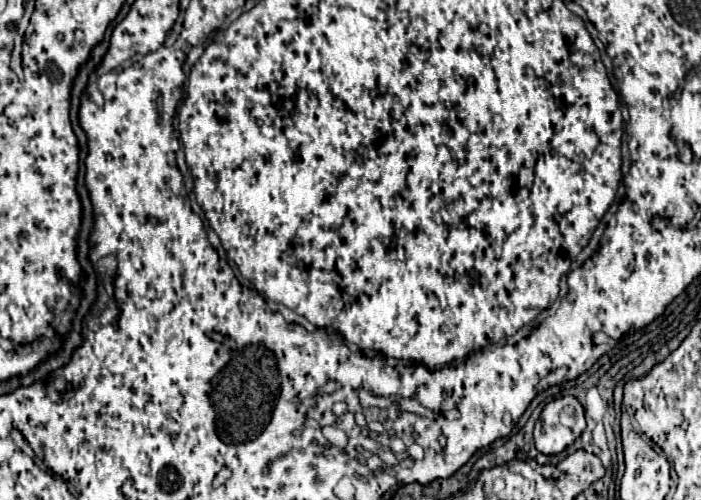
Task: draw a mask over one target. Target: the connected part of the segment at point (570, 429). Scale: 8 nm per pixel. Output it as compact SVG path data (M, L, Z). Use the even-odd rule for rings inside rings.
M559 397L545 405L535 423L535 447L543 455L561 453L585 431L585 415L581 403L571 397Z

